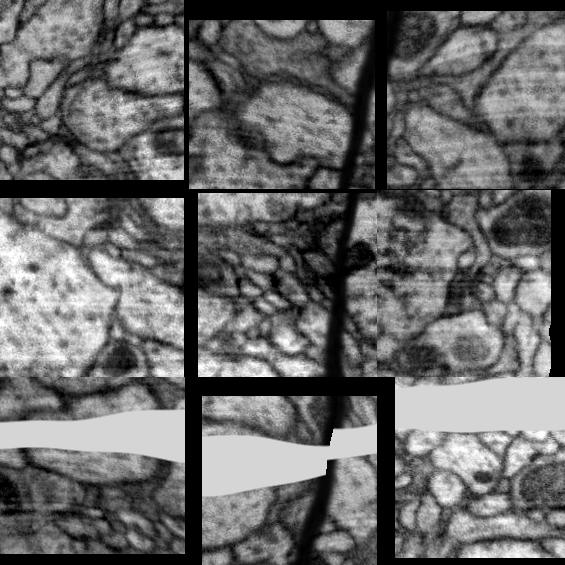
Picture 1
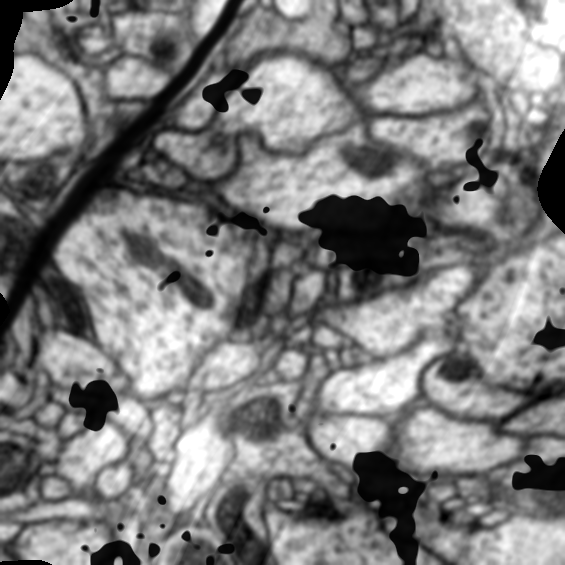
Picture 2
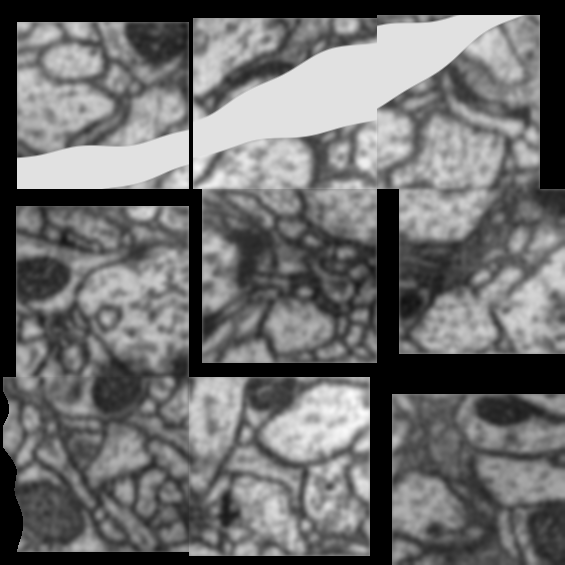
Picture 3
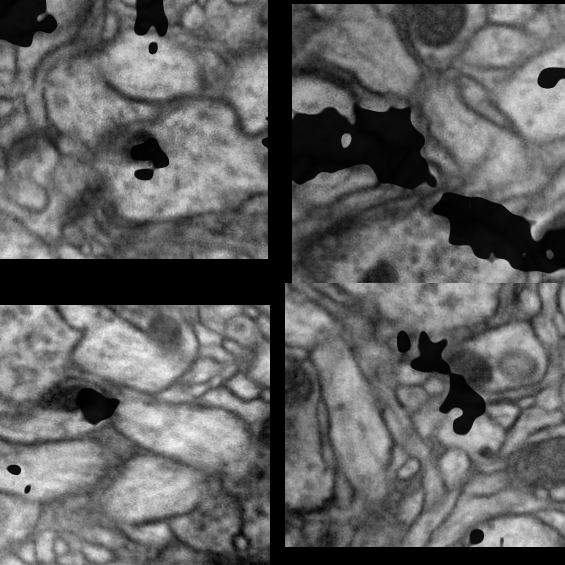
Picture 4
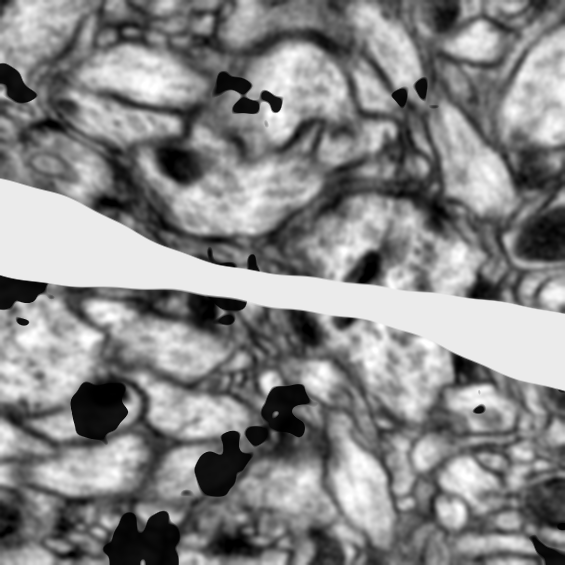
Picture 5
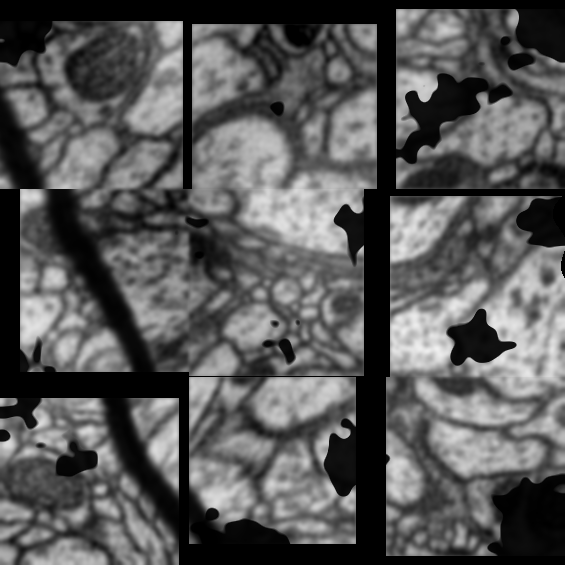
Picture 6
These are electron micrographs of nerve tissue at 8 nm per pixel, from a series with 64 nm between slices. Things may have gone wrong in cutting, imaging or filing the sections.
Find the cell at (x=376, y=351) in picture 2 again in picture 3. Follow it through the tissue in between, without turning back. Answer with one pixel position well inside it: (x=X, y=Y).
(x=459, y=325)

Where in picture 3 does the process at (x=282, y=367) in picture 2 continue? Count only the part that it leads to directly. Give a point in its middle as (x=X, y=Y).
(x=337, y=350)

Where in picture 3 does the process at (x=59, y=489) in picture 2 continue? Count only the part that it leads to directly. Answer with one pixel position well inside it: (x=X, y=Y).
(x=109, y=530)

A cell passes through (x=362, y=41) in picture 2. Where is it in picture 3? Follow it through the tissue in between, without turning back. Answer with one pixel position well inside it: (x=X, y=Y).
(x=347, y=24)

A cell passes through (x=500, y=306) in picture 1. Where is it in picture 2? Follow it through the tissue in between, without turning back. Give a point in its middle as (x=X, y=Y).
(x=46, y=313)

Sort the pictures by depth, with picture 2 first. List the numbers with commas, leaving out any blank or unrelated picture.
2, 5, 1, 4, 6, 3

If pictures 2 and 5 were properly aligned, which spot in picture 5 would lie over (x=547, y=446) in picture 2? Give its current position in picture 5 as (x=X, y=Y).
(x=10, y=472)

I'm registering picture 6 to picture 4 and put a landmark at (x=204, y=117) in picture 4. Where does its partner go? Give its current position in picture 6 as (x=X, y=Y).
(x=325, y=184)

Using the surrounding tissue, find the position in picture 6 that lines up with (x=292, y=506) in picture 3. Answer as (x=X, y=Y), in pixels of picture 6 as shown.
(x=241, y=494)

